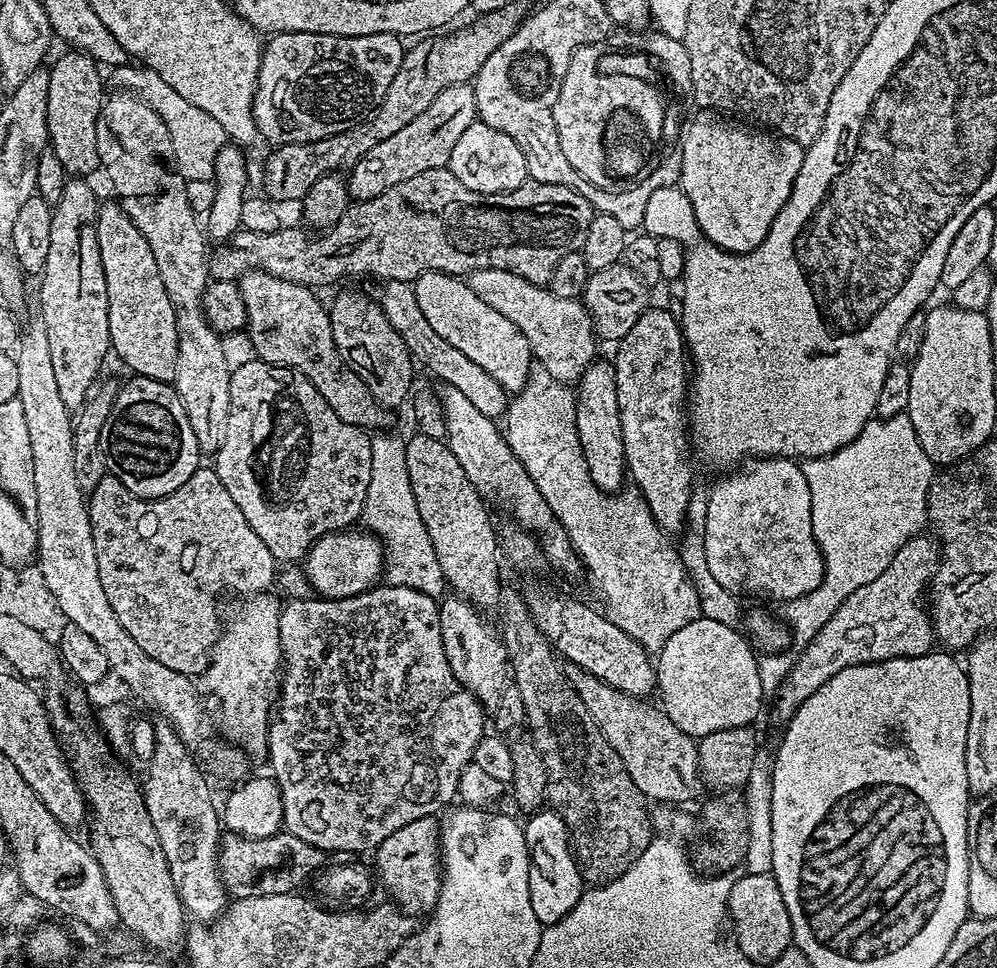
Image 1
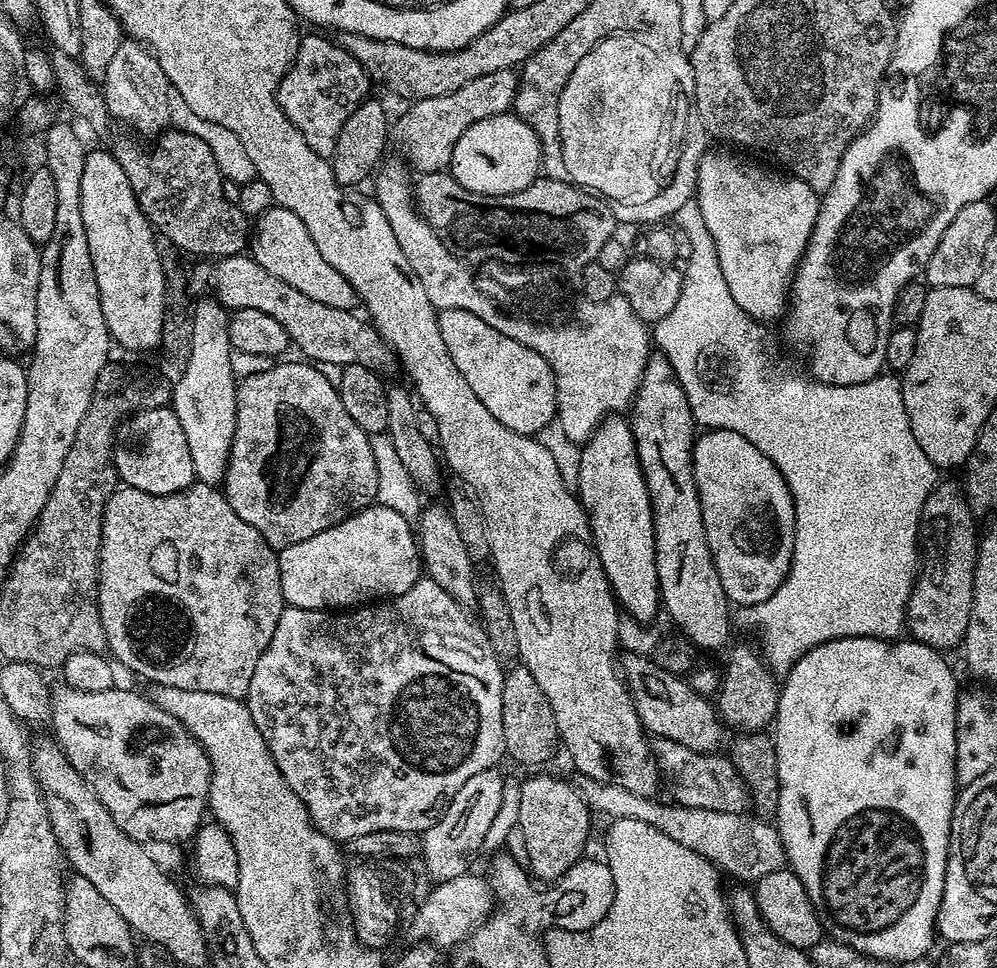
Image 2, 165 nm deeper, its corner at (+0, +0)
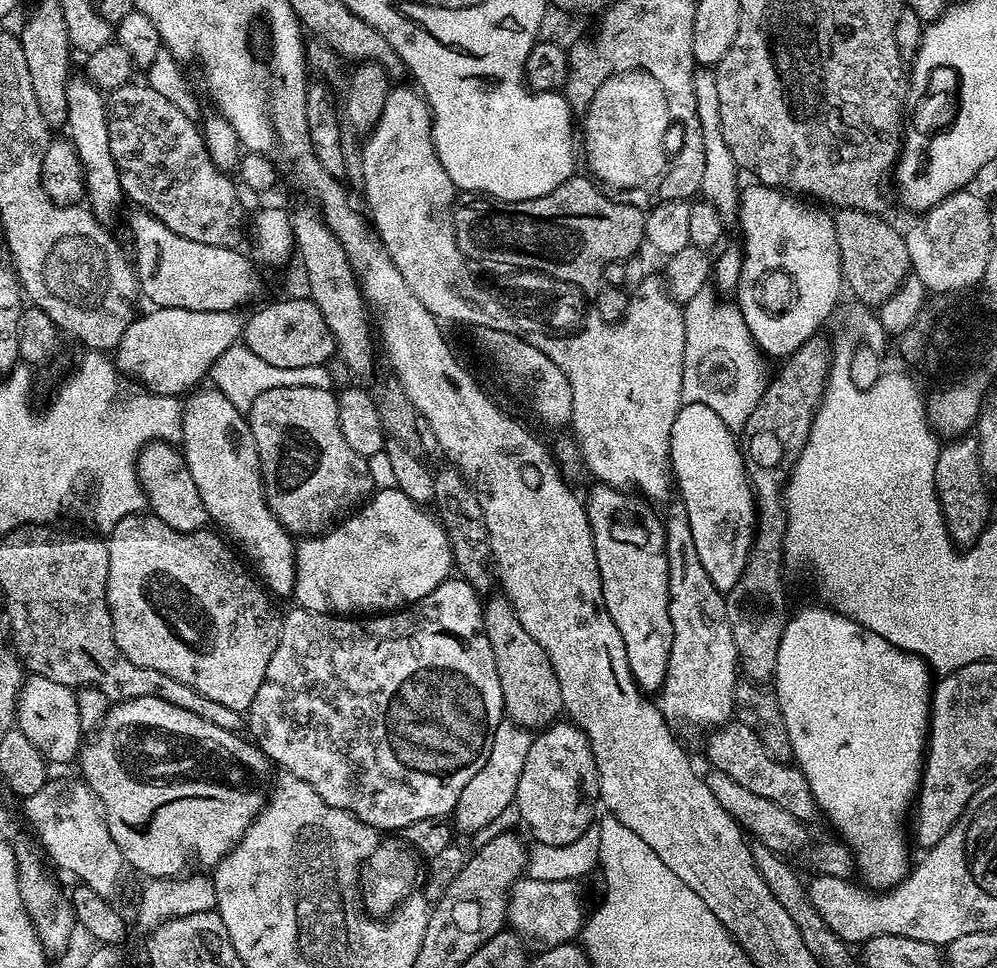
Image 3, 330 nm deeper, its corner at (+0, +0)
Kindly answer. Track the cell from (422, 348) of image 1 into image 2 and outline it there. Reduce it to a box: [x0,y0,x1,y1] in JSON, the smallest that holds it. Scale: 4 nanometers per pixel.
[250,204,358,311]

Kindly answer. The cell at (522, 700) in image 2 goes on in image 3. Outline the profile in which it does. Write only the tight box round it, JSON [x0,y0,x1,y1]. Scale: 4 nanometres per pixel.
[483,595,564,730]

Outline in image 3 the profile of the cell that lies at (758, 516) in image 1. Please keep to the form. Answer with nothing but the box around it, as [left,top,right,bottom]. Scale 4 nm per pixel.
[668,403,756,594]

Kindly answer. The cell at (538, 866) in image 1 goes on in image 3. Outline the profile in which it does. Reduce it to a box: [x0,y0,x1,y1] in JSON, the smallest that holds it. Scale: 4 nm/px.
[514,722,600,846]

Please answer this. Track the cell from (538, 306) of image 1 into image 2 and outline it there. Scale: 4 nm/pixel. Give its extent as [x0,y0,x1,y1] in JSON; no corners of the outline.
[374,163,654,446]

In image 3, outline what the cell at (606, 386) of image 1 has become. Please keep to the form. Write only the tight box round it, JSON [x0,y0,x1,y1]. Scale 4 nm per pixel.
[586,483,674,694]

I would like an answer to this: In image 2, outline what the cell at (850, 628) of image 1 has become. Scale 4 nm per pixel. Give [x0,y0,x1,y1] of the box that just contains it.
[906,480,978,650]

